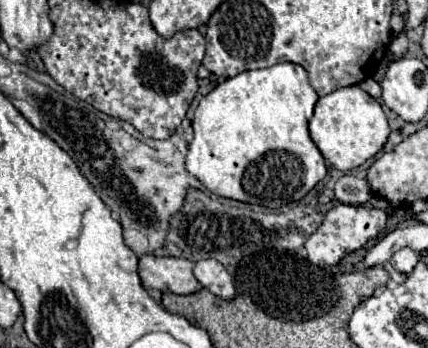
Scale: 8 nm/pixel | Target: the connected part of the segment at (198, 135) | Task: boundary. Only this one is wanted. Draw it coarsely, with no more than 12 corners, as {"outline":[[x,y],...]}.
{"outline":[[300,64],[220,82],[186,170],[280,208],[326,176]]}

